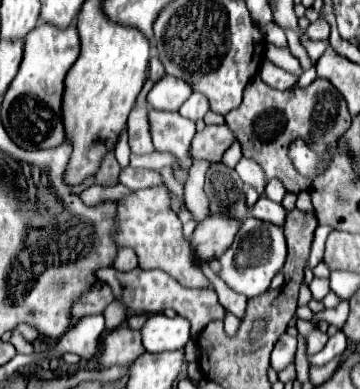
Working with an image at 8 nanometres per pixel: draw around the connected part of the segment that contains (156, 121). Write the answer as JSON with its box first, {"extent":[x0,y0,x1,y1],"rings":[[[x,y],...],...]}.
{"extent":[150,112,196,168],"rings":[[[150,112],[150,128],[152,128],[152,142],[156,150],[174,152],[184,168],[190,168],[190,158],[186,156],[188,146],[196,134],[196,124],[182,118],[178,112]]]}

